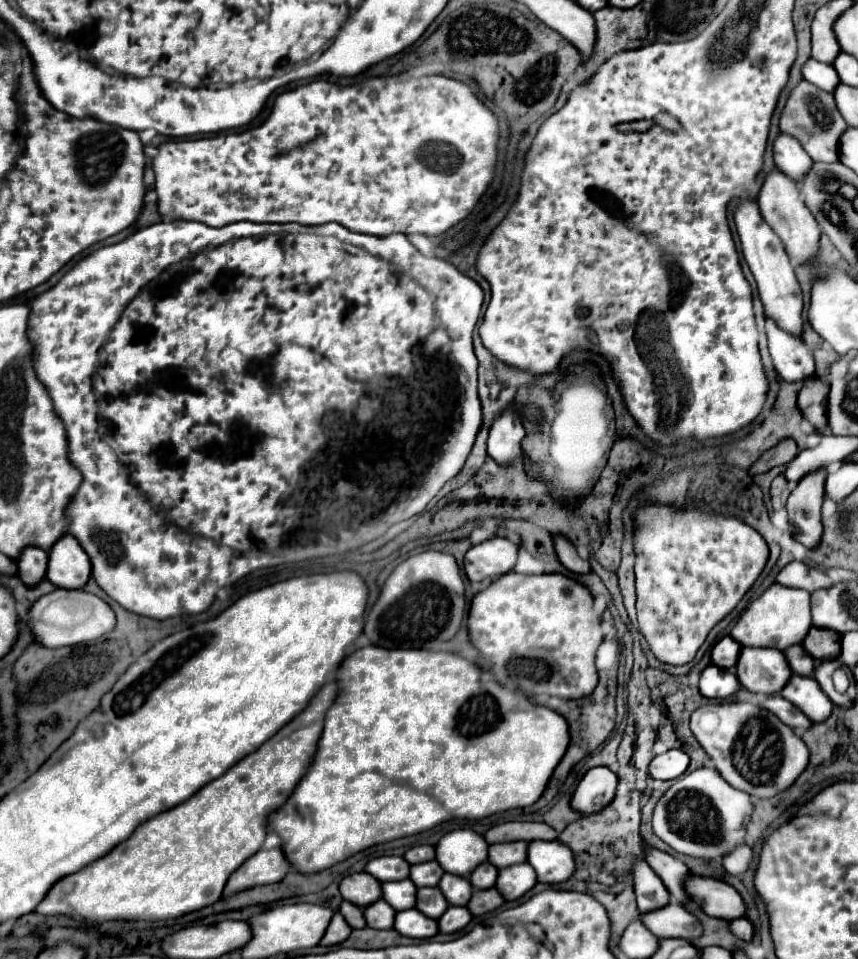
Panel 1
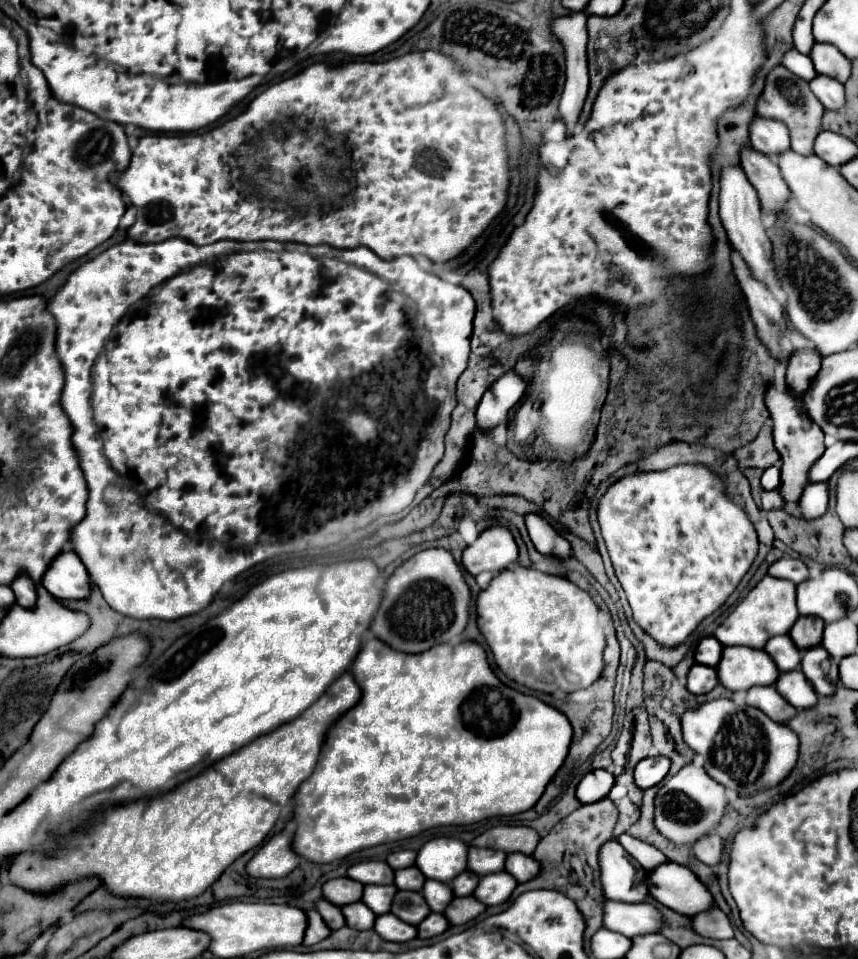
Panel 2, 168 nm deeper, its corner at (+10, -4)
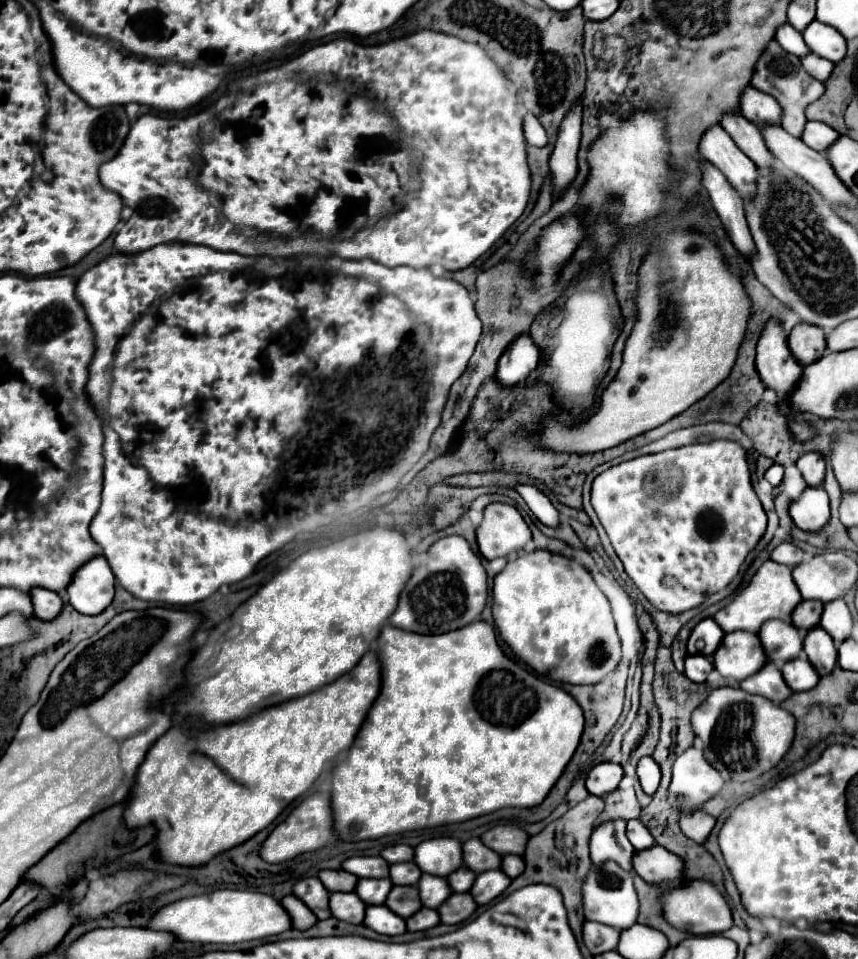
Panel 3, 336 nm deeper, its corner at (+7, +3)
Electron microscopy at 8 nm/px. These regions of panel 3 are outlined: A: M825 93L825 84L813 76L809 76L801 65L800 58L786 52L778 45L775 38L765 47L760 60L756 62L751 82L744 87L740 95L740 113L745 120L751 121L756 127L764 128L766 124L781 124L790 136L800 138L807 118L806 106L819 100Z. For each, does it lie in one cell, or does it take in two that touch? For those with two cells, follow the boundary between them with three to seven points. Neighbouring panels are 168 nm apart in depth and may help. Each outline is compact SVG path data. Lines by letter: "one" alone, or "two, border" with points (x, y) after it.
A: two, border (750, 84), (762, 92), (767, 92), (776, 100), (781, 109), (780, 123)

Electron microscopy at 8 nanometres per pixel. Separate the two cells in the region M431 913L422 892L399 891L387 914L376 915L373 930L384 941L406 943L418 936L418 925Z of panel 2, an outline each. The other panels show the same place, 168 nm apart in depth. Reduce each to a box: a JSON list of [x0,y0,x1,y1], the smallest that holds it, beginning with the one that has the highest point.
[[390,891,431,927],[373,912,418,943]]

